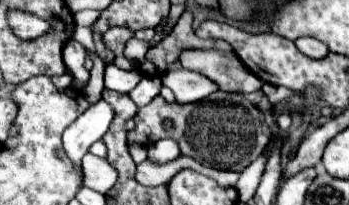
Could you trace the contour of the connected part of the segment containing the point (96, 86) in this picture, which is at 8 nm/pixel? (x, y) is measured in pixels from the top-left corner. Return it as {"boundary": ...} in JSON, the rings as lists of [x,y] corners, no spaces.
{"boundary":[[[91,55],[93,59],[93,69],[91,69],[91,79],[87,83],[87,87],[83,89],[85,99],[89,103],[95,103],[101,99],[101,91],[103,91],[103,71],[105,71],[105,61],[97,55]]]}

